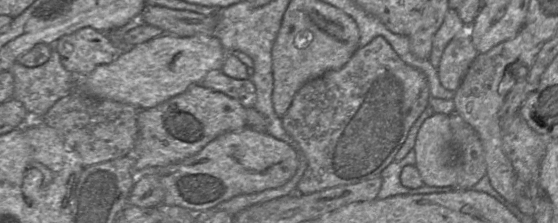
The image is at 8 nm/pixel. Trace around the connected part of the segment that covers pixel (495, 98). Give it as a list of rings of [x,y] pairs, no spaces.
[[[521,29],[513,39],[496,45],[488,52],[479,53],[467,70],[460,86],[455,90],[453,98],[455,112],[469,123],[479,136],[484,150],[487,176],[492,187],[511,204],[516,202],[514,184],[517,177],[503,150],[498,113],[506,95],[516,82],[514,76],[535,63],[541,45],[529,31]]]

